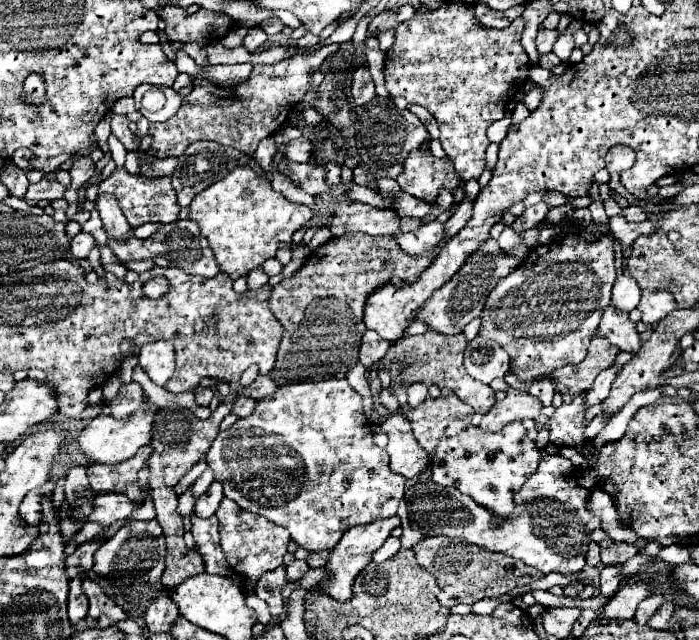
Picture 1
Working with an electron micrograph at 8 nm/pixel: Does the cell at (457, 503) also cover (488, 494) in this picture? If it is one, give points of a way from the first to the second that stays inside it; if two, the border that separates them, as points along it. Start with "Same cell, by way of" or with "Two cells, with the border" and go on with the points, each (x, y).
Two cells, with the border (438, 484), (442, 487), (457, 487), (464, 495), (469, 495), (478, 503), (483, 504), (484, 507), (487, 507), (492, 512), (492, 522)

